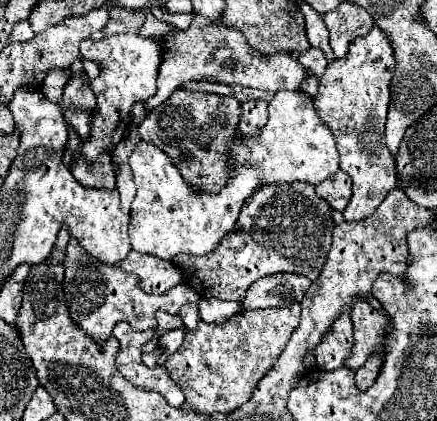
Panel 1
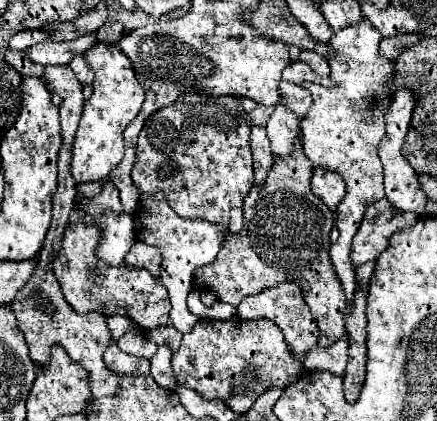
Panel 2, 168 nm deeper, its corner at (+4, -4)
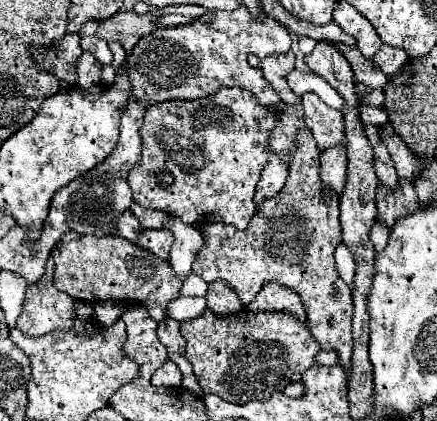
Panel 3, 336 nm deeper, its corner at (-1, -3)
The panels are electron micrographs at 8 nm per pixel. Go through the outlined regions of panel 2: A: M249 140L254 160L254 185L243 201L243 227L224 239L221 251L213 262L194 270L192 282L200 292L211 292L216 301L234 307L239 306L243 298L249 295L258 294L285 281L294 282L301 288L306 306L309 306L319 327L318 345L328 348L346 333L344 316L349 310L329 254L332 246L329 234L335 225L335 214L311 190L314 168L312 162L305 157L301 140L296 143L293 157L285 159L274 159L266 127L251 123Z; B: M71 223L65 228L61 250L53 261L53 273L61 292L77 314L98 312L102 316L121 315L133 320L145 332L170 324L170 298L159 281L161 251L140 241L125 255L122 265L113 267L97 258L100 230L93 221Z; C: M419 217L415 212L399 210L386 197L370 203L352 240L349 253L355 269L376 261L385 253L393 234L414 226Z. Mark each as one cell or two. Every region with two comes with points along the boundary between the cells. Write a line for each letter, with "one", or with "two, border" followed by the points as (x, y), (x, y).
A: two, border (274, 159), (264, 180), (254, 183)
B: two, border (122, 264), (131, 268), (146, 269), (154, 278), (158, 279)
C: one

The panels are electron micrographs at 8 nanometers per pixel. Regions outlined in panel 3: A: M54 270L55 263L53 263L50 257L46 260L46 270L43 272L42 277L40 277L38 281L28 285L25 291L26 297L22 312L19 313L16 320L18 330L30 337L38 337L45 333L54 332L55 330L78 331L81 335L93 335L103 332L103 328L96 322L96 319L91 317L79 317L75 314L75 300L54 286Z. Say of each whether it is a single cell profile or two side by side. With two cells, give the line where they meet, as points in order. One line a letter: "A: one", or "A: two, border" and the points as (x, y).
A: one

